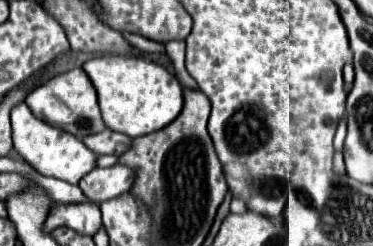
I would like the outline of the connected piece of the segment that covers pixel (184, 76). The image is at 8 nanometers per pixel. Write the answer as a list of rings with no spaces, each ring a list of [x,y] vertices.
[[[174,40],[163,43],[166,49],[166,54],[172,61],[175,67],[175,72],[182,85],[198,90],[198,85],[195,80],[188,74],[185,67],[185,49],[184,40]]]

